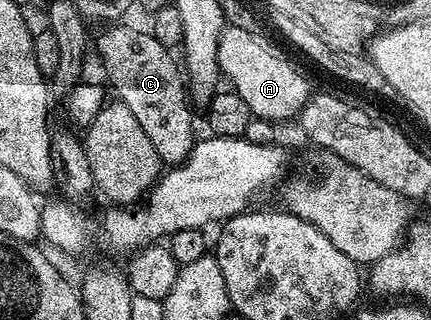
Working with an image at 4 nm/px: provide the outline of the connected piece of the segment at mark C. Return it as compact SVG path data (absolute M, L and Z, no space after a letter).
M115 22L104 27L99 37L94 37L93 48L99 51L99 60L103 63L106 83L115 87L114 95L129 106L129 111L137 117L137 123L145 126L145 135L153 142L160 161L164 165L174 166L189 158L197 139L195 128L191 125L191 106L188 85L185 83L181 64L171 57L172 49L157 42L150 32L139 28L130 28L127 22Z

